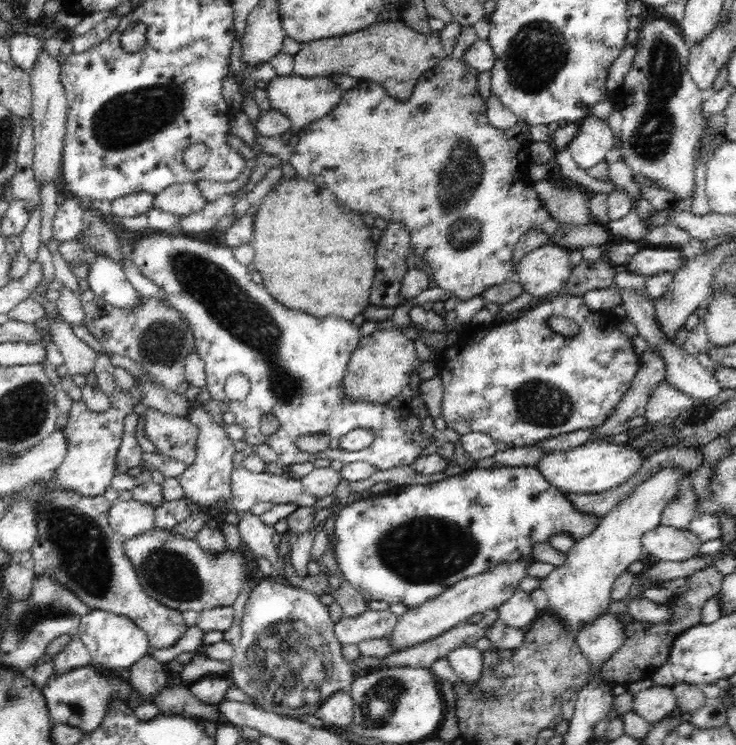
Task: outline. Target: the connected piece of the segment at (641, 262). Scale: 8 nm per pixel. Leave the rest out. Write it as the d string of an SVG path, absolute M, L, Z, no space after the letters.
M661 244L643 245L622 268L632 274L649 277L664 271L675 273L684 264L684 260L686 258L680 249Z

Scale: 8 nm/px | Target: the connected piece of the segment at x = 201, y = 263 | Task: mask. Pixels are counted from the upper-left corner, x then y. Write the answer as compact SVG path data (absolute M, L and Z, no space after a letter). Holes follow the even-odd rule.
M154 232L150 236L142 234L131 248L131 259L140 269L142 275L150 279L158 288L166 293L170 306L189 322L192 327L197 353L205 362L207 389L211 398L226 402L229 410L235 414L235 423L244 429L242 440L252 446L269 444L279 456L279 463L299 466L302 463L314 462L319 458L340 460L347 465L351 462L372 463L380 470L405 467L414 464L426 448L426 437L422 429L422 419L413 414L408 406L390 408L387 404L348 399L343 388L343 376L351 354L359 344L358 327L352 321L326 316L314 318L300 310L288 310L278 304L268 290L252 281L251 271L234 257L230 247L219 246L210 241L194 240L186 234L172 235ZM235 374L248 378L250 393L244 401L230 400L226 395L226 380ZM264 414L272 414L278 418L279 428L276 434L264 436L260 431L260 418ZM356 428L365 428L373 432L374 438L370 446L358 452L342 450L339 440ZM303 434L327 434L330 437L328 448L318 454L306 454L298 450L295 440Z

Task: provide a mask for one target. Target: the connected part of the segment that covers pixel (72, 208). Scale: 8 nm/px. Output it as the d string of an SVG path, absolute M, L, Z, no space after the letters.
M74 197L66 198L53 219L54 238L59 244L75 240L81 234L83 228L83 201Z

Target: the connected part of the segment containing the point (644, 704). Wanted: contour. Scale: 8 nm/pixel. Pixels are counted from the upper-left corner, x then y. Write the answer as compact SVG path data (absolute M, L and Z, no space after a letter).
M648 682L633 695L633 712L654 724L669 717L676 710L676 697L672 687L663 687Z

